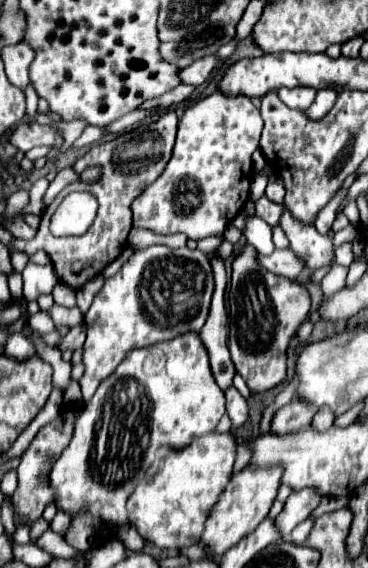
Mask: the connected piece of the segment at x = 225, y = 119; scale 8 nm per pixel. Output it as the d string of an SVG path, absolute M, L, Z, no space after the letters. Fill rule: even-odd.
M213 92L211 96L191 104L179 118L177 142L173 156L163 170L163 174L132 203L133 227L148 229L157 234L183 232L187 238L201 240L207 236L219 236L227 224L243 210L249 198L249 186L253 180L251 154L259 148L259 138L263 130L263 118L259 108L247 96L225 96Z

